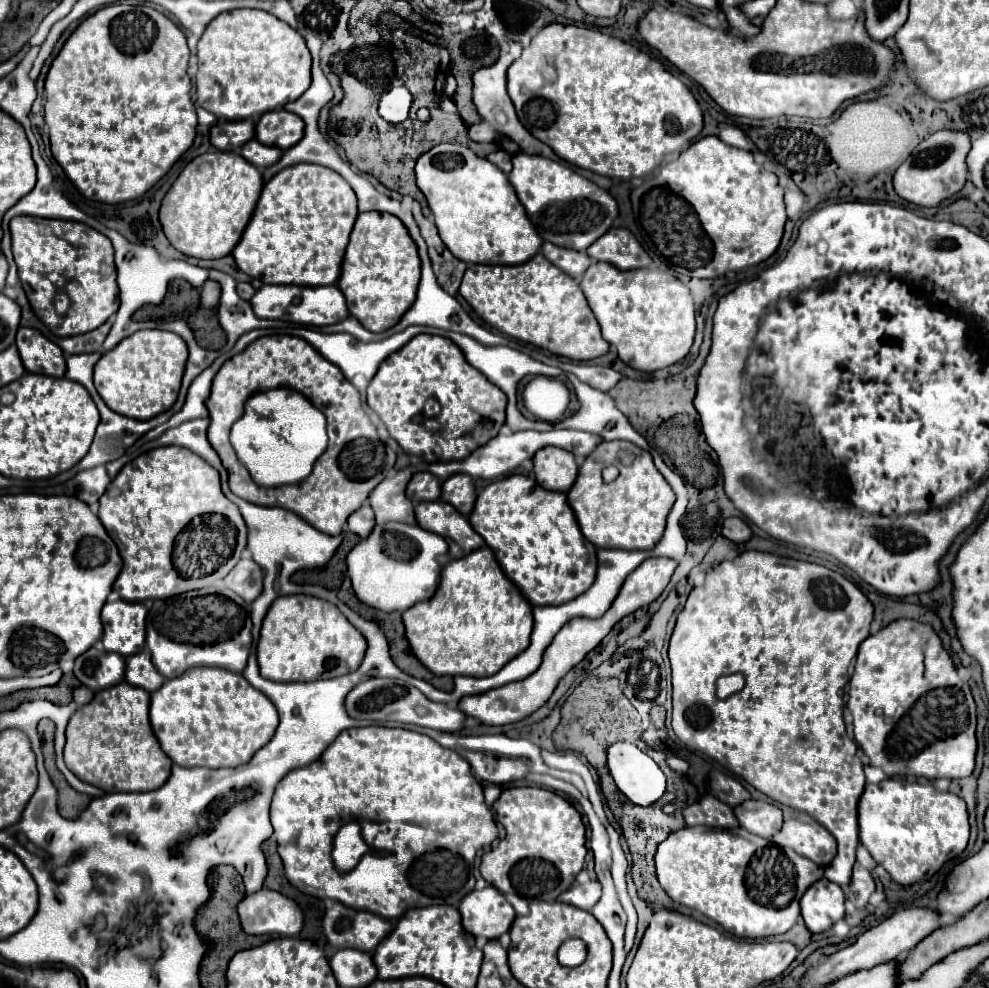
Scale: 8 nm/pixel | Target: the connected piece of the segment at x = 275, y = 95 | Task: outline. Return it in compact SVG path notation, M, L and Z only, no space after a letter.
M230 10L218 14L204 30L198 42L198 72L196 72L196 92L198 104L212 112L216 118L241 120L252 114L264 114L276 110L292 100L296 100L310 86L310 64L312 58L304 46L304 38L292 30L286 22L264 10Z

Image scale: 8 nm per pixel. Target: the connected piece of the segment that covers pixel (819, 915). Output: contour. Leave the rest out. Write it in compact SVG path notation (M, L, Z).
M826 878L814 882L802 896L802 916L806 928L814 934L828 930L834 922L844 918L844 892L838 884Z

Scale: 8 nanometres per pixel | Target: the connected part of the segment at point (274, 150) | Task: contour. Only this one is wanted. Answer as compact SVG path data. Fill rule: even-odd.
M256 138L248 140L244 146L242 146L242 156L258 166L258 168L266 168L270 164L274 164L280 156L282 156L282 150L278 146L264 146L262 142L258 142Z

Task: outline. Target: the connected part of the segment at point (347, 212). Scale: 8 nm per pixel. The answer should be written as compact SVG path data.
M294 164L270 178L232 256L242 272L264 284L326 286L340 276L348 236L358 216L350 184L320 164Z

